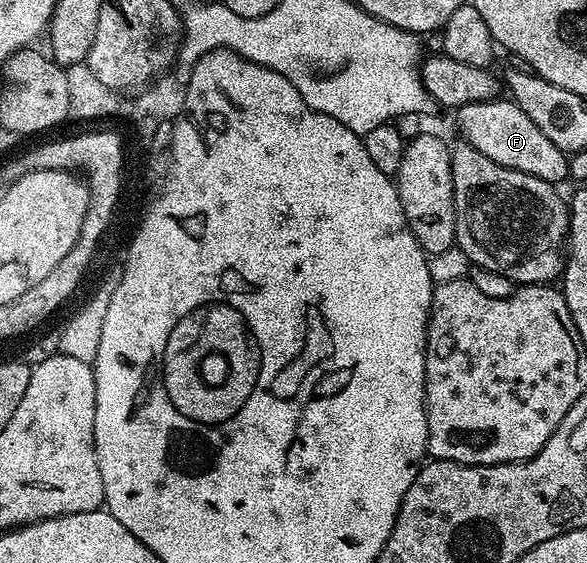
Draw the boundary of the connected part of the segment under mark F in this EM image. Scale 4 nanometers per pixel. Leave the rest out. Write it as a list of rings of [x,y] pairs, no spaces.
[[[512,99],[467,103],[462,109],[456,110],[455,117],[465,136],[462,138],[468,145],[475,147],[475,151],[483,151],[487,159],[550,183],[558,183],[569,177],[569,157],[559,147],[555,147],[555,143],[551,143],[551,139],[547,139],[547,135],[543,135],[543,131],[539,131],[531,119],[527,119],[527,115],[523,115]]]

